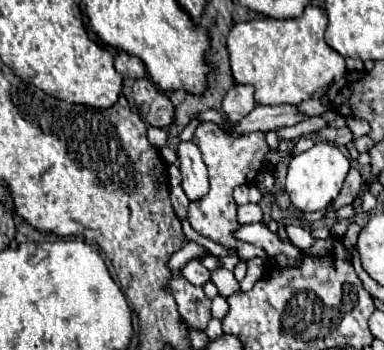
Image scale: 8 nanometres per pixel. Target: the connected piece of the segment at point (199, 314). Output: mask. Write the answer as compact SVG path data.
M172 275L166 289L174 295L178 303L180 317L192 327L204 331L211 320L211 300L206 297L202 287L190 285L182 275Z

